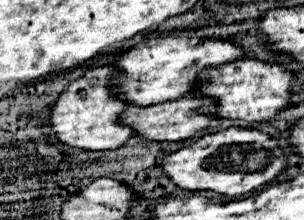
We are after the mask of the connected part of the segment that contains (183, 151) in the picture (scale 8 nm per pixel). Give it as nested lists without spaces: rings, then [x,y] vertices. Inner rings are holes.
[[[228,128],[218,132],[208,132],[200,140],[182,146],[180,150],[168,154],[162,160],[162,172],[182,190],[198,192],[212,190],[224,196],[244,196],[272,182],[280,172],[284,172],[284,156],[268,134],[246,128]]]

